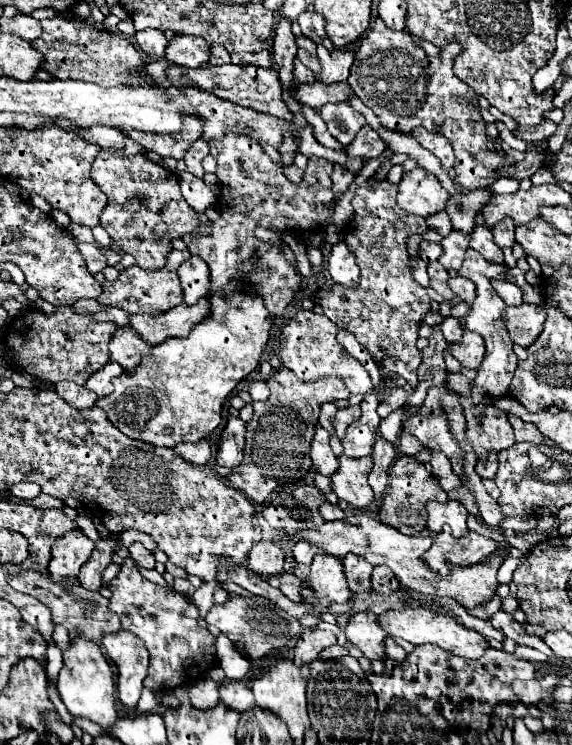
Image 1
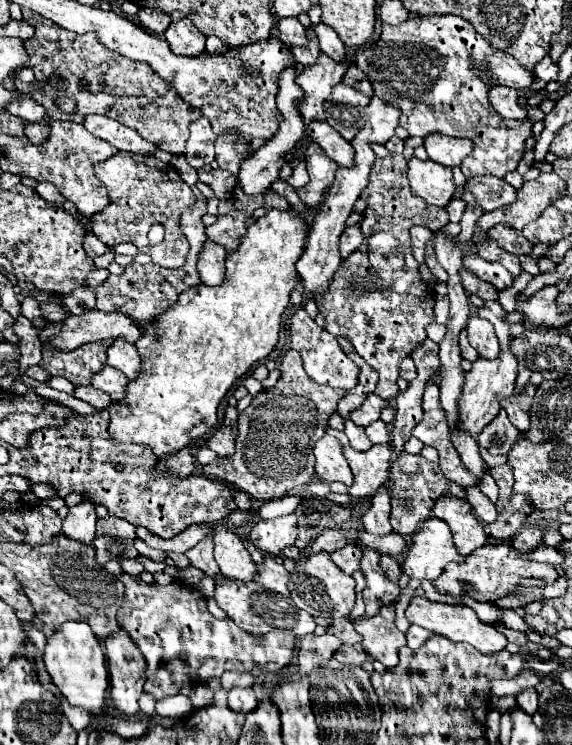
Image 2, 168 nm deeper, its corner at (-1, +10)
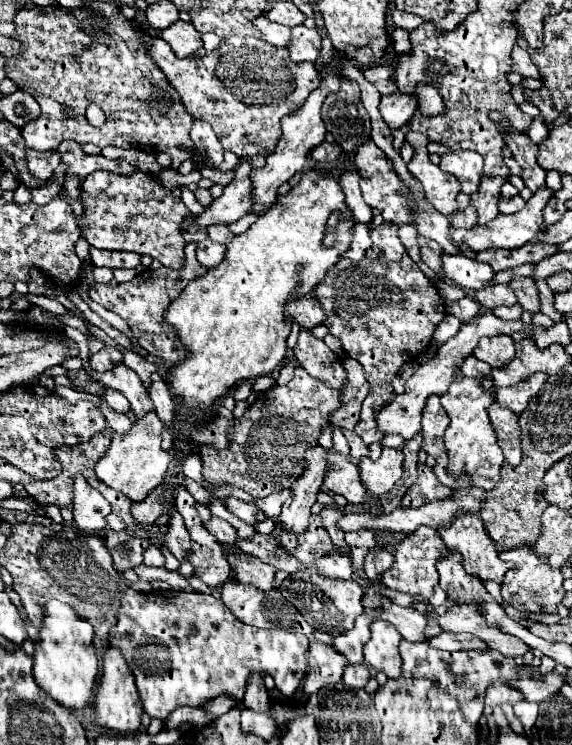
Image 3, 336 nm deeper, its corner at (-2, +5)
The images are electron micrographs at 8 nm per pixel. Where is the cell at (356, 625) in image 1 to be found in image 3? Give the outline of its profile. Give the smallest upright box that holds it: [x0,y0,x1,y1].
[363,621,401,679]

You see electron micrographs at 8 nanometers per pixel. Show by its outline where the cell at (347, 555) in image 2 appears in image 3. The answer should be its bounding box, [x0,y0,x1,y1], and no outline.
[313,553,353,579]

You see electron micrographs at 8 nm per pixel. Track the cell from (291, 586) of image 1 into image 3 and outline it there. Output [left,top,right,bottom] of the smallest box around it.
[227,553,275,591]

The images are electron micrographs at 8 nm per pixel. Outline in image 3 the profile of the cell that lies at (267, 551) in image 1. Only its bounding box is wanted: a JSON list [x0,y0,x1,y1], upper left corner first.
[277,445,325,537]

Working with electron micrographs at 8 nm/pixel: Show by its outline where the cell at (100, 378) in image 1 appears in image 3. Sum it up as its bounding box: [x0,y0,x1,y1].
[103,389,129,413]

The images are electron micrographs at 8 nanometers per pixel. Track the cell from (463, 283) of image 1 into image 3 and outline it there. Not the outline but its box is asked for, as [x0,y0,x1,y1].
[473,285,517,309]

